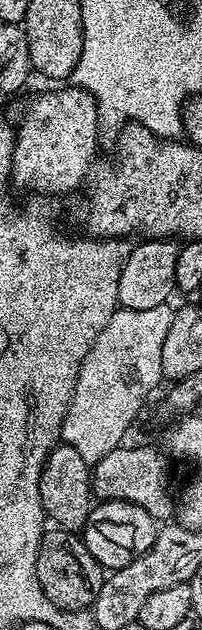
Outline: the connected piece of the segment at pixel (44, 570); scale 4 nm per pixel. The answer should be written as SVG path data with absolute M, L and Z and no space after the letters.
M62 529L44 530L37 549L37 581L45 597L49 597L53 605L57 605L62 611L81 611L90 608L104 578L104 568L100 567L93 553L89 553L89 549L76 532Z

